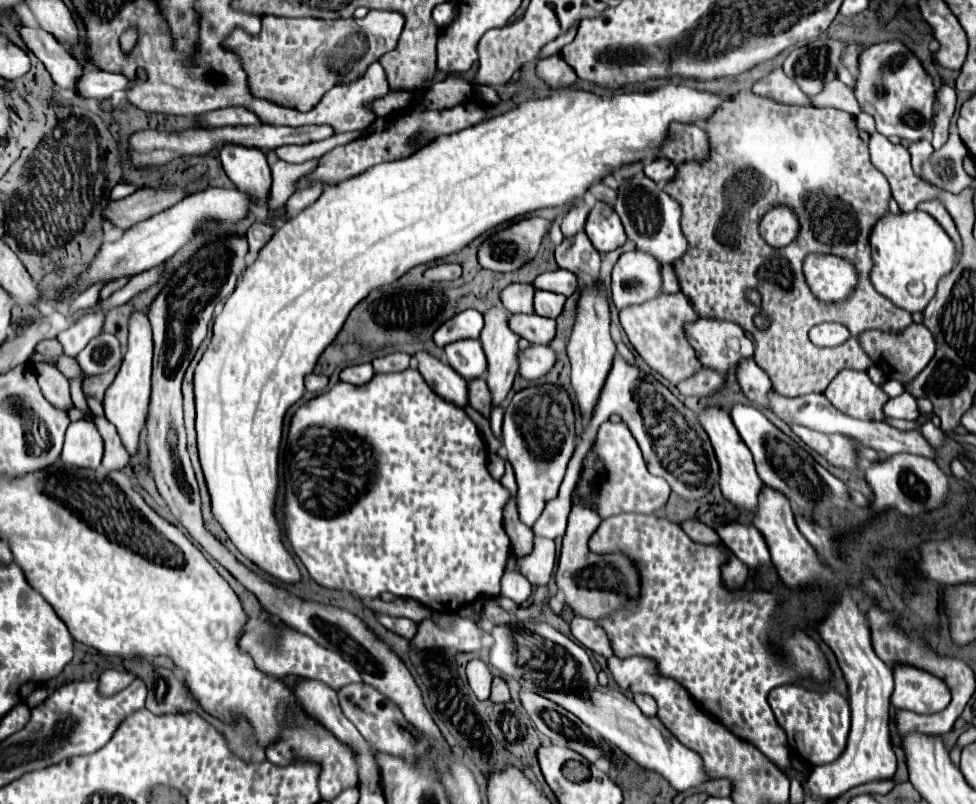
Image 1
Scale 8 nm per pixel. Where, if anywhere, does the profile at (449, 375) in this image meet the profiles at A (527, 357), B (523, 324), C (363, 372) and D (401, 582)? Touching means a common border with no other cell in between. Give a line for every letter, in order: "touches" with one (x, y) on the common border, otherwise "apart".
A: apart
B: apart
C: apart
D: touches (434, 391)

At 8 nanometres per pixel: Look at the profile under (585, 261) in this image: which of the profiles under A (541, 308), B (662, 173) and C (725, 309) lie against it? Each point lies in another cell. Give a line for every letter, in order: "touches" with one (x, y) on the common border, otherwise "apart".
A: apart
B: apart
C: apart

